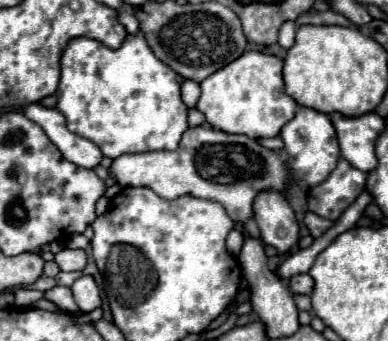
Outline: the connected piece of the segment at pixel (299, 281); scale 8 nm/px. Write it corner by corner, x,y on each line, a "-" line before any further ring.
296,274
288,280
288,288
292,294
310,294
314,280
308,274

